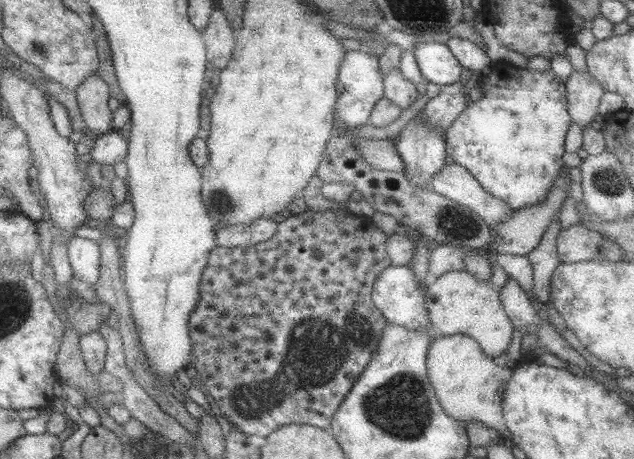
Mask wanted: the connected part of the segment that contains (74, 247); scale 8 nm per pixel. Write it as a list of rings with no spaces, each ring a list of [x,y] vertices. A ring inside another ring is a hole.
[[[74,236],[69,245],[75,275],[95,288],[98,287],[104,263],[104,253],[100,252],[100,242],[88,237]]]

